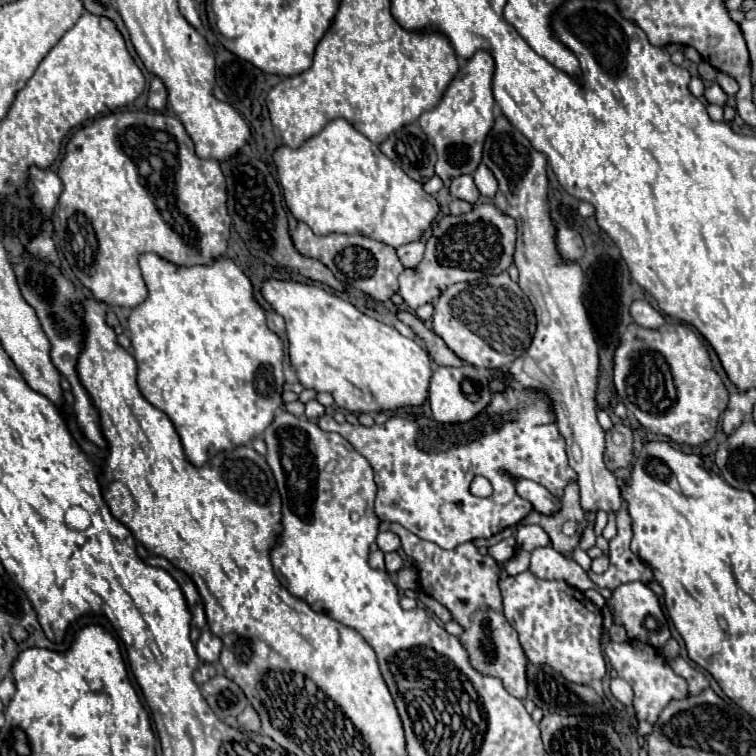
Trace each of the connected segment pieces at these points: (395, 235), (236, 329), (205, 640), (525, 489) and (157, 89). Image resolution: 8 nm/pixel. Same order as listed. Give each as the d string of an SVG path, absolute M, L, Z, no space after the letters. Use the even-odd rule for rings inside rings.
M344 118L328 122L316 136L308 138L300 148L292 150L284 144L278 146L272 156L288 210L296 220L306 222L312 228L312 232L320 236L332 232L360 234L398 248L402 244L422 238L422 232L438 216L438 204L434 196L426 194L420 182L404 174L404 170L398 164L388 160L376 144L372 144L364 134L352 128L352 124L348 124L348 120Z
M142 254L140 256L140 270L142 270L142 278L144 278L144 282L148 286L148 298L142 304L138 304L132 310L130 318L128 318L128 330L130 330L132 348L134 348L134 358L138 362L138 388L142 392L142 396L152 406L156 406L158 410L162 410L172 420L176 432L182 438L182 446L184 446L184 452L186 452L188 460L194 466L202 466L202 464L206 464L220 450L228 450L228 448L234 448L234 446L242 446L242 444L252 442L274 420L274 410L282 406L280 394L282 394L282 386L284 386L284 374L282 374L284 346L282 346L282 340L278 338L278 334L274 334L266 326L264 308L254 298L252 282L246 278L246 274L230 258L218 256L218 258L214 258L212 264L178 266L178 264L172 264L172 262L164 260L164 258L160 258L158 254Z
M208 628L202 630L198 642L196 642L196 654L202 662L208 664L216 664L220 658L220 650L222 650L222 640L218 636L212 636L212 632Z
M516 478L516 492L530 500L534 504L534 510L542 512L542 514L554 514L560 508L560 502L556 496L552 496L542 484L536 484L532 480L524 480L524 478Z
M154 78L150 82L150 90L148 90L148 108L150 110L164 110L166 102L168 102L166 88L164 88L160 78Z

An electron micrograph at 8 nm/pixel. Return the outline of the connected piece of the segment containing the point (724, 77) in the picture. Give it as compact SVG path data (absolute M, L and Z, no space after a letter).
M718 74L718 78L716 78L716 82L720 84L720 88L730 96L730 98L734 98L736 96L736 92L738 92L738 84L736 84L736 80L734 78L730 78L728 74Z

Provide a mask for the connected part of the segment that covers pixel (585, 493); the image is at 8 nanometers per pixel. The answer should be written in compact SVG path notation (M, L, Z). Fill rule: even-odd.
M496 116L484 142L482 162L498 180L494 204L518 224L514 264L520 270L520 288L530 298L536 312L536 334L520 360L508 368L512 380L532 390L544 392L552 400L552 412L560 436L566 440L570 468L578 474L580 504L584 512L604 510L606 514L622 508L622 496L616 476L604 466L604 430L596 420L596 396L599 376L599 346L590 316L582 304L582 270L578 264L566 264L554 244L554 224L548 214L548 178L546 156L532 150L528 140L512 128L506 116Z

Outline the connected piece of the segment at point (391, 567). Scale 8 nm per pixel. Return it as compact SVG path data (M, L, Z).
M398 552L386 554L384 562L386 562L386 572L390 572L390 574L394 574L394 572L398 572L402 568L402 558L398 556Z

